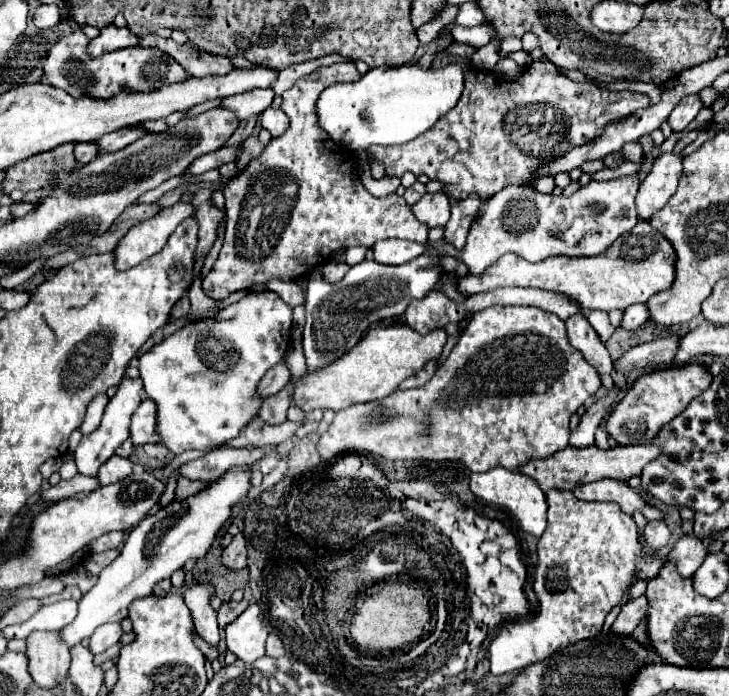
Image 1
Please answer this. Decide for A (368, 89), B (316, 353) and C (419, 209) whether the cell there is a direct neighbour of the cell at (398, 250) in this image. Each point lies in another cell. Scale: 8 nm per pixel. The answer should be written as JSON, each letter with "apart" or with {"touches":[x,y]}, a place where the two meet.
{"A":"apart","B":{"touches":[402,262]},"C":"apart"}

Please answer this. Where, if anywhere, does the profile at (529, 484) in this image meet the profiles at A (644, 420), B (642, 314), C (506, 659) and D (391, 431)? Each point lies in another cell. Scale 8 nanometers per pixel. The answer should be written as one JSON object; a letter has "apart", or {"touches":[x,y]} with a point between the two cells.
{"A":"apart","B":"apart","C":{"touches":[546,515]},"D":{"touches":[494,467]}}

